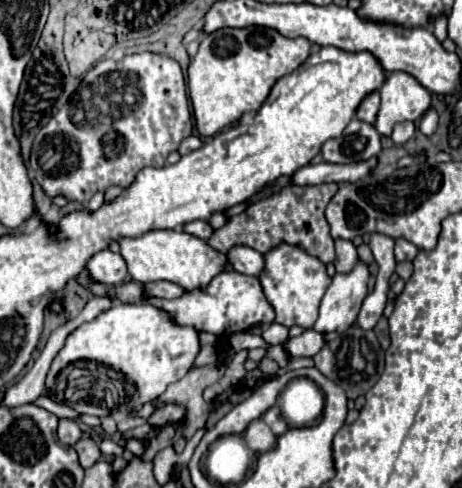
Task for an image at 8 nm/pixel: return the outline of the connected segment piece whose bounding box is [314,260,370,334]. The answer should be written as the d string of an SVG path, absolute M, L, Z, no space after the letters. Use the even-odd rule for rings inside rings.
M358 260L356 266L346 274L334 274L332 284L328 286L322 304L320 316L314 324L318 332L344 332L358 316L362 300L366 298L368 290L368 264Z

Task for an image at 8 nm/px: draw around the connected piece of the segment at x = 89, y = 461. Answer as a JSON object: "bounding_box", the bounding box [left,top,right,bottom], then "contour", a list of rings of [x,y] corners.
{"bounding_box":[74,438,100,468],"contour":[[[80,438],[80,440],[74,444],[74,450],[78,452],[78,458],[80,458],[80,466],[82,466],[82,468],[90,468],[90,466],[100,458],[98,444],[96,444],[92,438]]]}

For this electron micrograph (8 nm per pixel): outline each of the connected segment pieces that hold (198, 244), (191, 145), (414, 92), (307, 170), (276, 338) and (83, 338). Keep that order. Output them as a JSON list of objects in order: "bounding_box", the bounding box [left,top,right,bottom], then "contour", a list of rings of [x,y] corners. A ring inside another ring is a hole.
[{"bounding_box":[120,230,228,292],"contour":[[[152,230],[140,238],[122,238],[120,254],[128,264],[128,274],[132,280],[146,284],[156,280],[168,280],[182,286],[186,292],[204,288],[214,276],[226,270],[228,258],[218,250],[212,250],[206,240],[186,234],[182,230]]]},{"bounding_box":[178,136,202,156],"contour":[[[188,136],[188,138],[184,138],[184,140],[182,140],[182,144],[180,144],[178,152],[180,152],[180,156],[184,156],[184,154],[188,154],[188,152],[192,152],[192,150],[200,148],[200,146],[202,146],[202,140],[200,140],[198,136]]]},{"bounding_box":[374,72,430,138],"contour":[[[390,72],[380,88],[382,104],[374,122],[380,136],[390,138],[396,124],[418,120],[430,108],[430,92],[404,72]]]},{"bounding_box":[292,158,376,186],"contour":[[[376,158],[368,162],[360,162],[360,164],[348,164],[348,166],[328,164],[328,162],[308,164],[292,174],[292,184],[294,186],[316,186],[324,182],[356,182],[358,178],[370,174],[374,164],[376,164]]]},{"bounding_box":[262,324,288,346],"contour":[[[272,324],[270,328],[266,328],[262,332],[262,338],[266,340],[268,346],[278,346],[278,344],[284,344],[288,340],[288,328],[282,326],[282,324]]]},{"bounding_box":[46,304,198,418],"contour":[[[114,304],[96,320],[84,322],[68,336],[64,348],[52,362],[52,368],[46,378],[46,390],[48,394],[52,394],[50,398],[54,402],[62,402],[80,414],[92,414],[100,418],[110,416],[110,404],[112,412],[126,414],[146,402],[156,400],[170,384],[182,380],[186,372],[194,368],[198,354],[198,332],[192,326],[176,324],[172,314],[168,314],[166,310],[160,310],[152,304]]]}]

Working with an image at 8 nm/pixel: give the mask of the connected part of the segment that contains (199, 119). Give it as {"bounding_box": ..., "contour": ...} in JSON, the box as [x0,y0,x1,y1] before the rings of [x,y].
{"bounding_box":[188,28,310,136],"contour":[[[220,28],[206,34],[196,56],[188,64],[188,90],[194,106],[196,128],[202,136],[214,136],[224,126],[234,124],[246,112],[256,112],[276,78],[290,74],[310,54],[306,38],[286,38],[272,28]]]}

